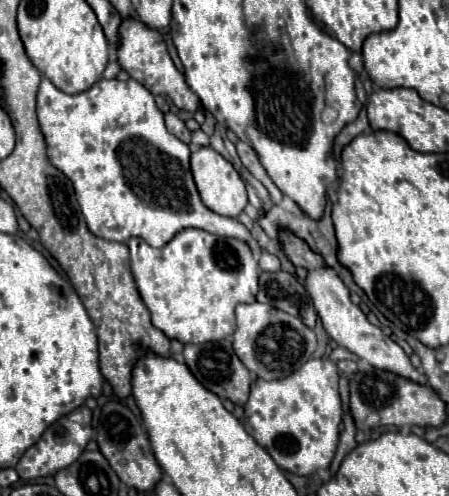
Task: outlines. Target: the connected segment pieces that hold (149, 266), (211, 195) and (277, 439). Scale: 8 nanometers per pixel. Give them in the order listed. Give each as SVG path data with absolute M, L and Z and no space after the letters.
M185 228L163 248L153 248L141 238L131 238L127 246L131 252L131 272L141 300L151 312L151 322L171 340L179 340L181 344L201 344L229 338L235 332L235 306L241 302L255 302L259 266L249 246L237 238L223 238L205 230Z
M211 146L197 148L191 154L191 170L193 170L193 178L195 178L197 190L201 194L201 200L209 210L213 210L213 212L217 212L221 216L231 216L231 218L237 218L245 210L245 206L247 206L247 190L245 190L245 184L243 184L241 176L231 166L231 162L227 162Z
M311 358L301 370L287 376L285 380L255 380L251 386L251 396L245 408L245 430L271 454L279 468L309 476L317 470L327 470L337 444L339 444L339 424L341 424L341 398L339 398L339 370L333 362Z

